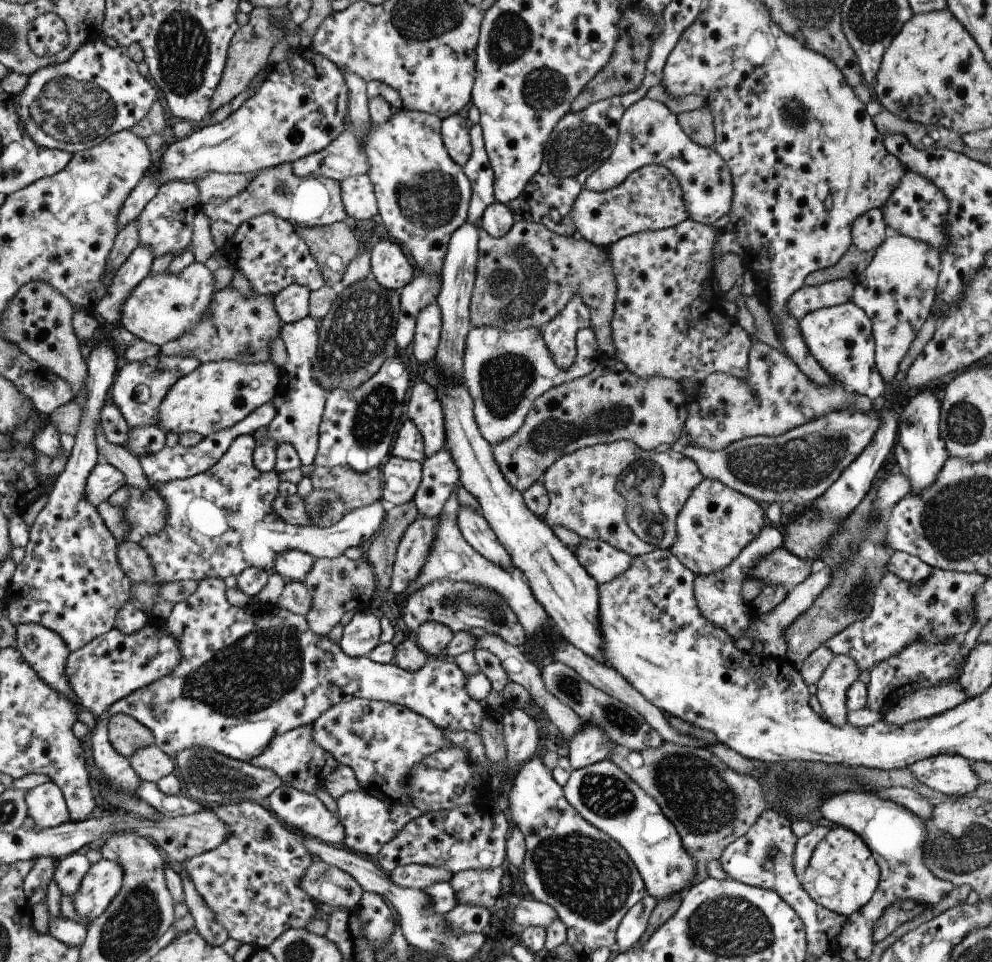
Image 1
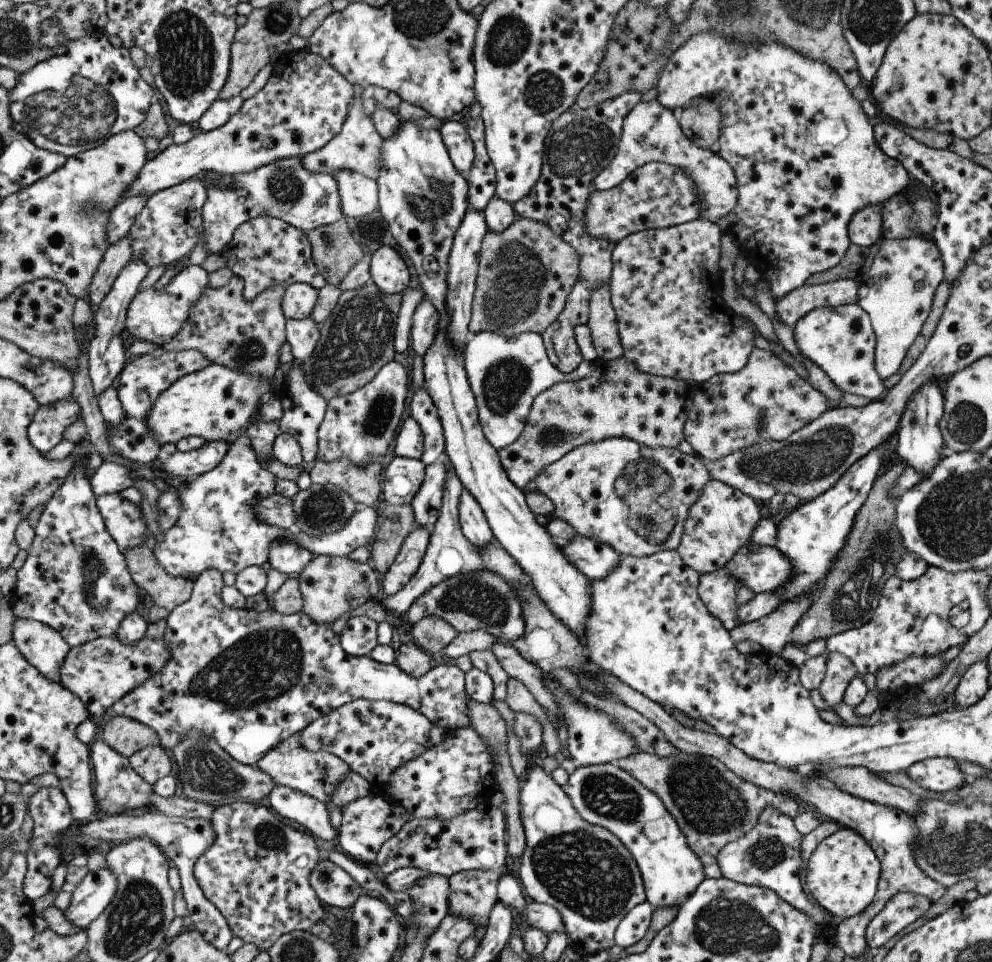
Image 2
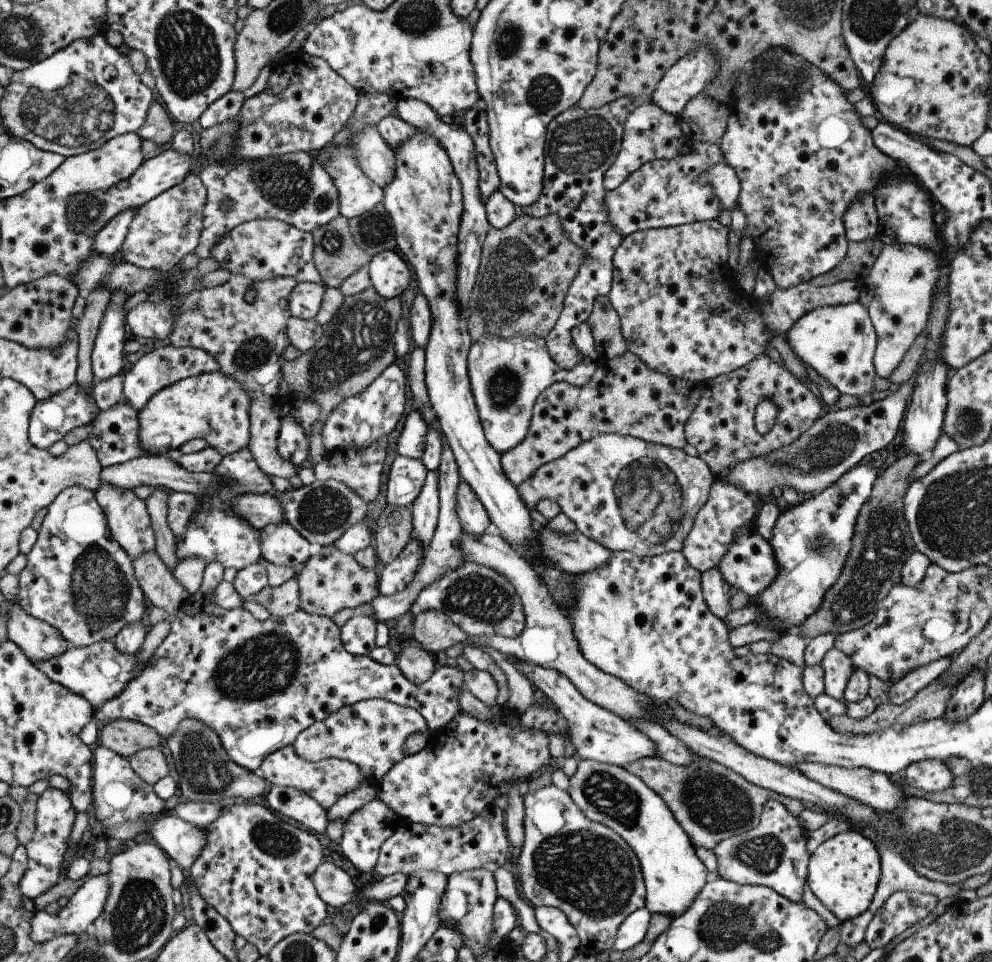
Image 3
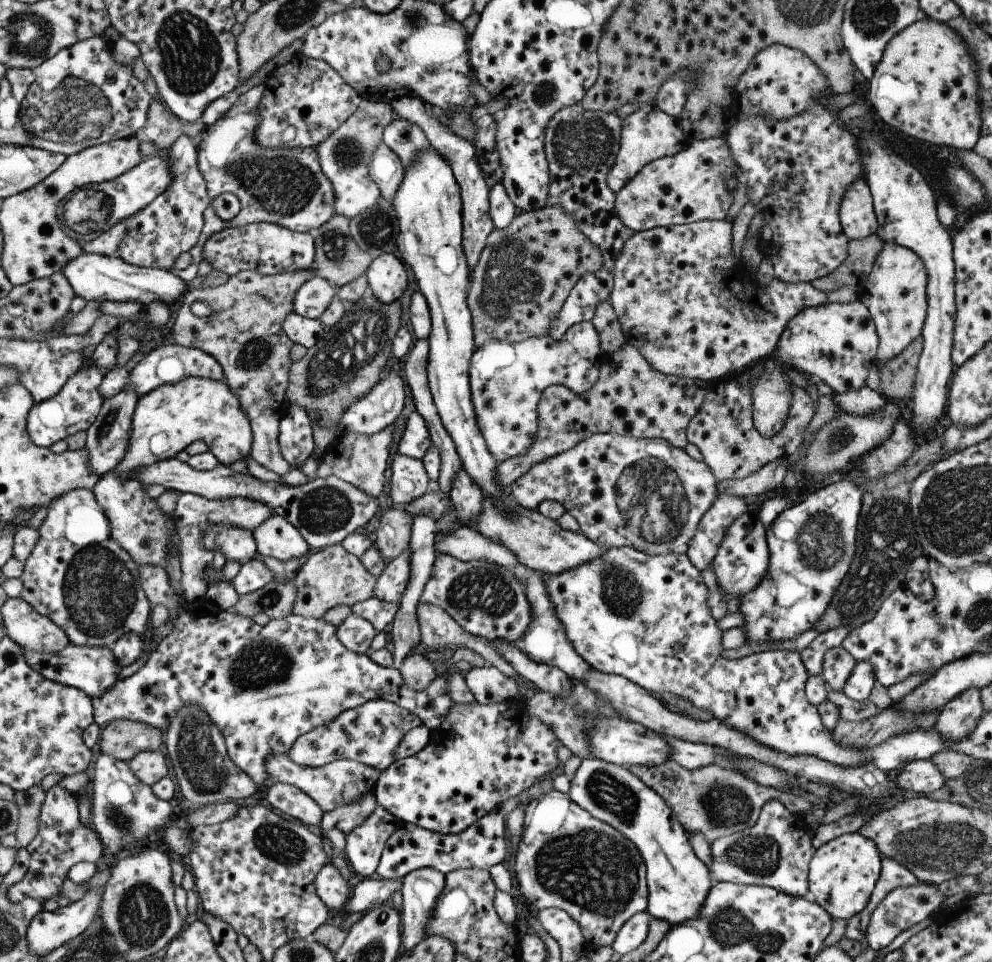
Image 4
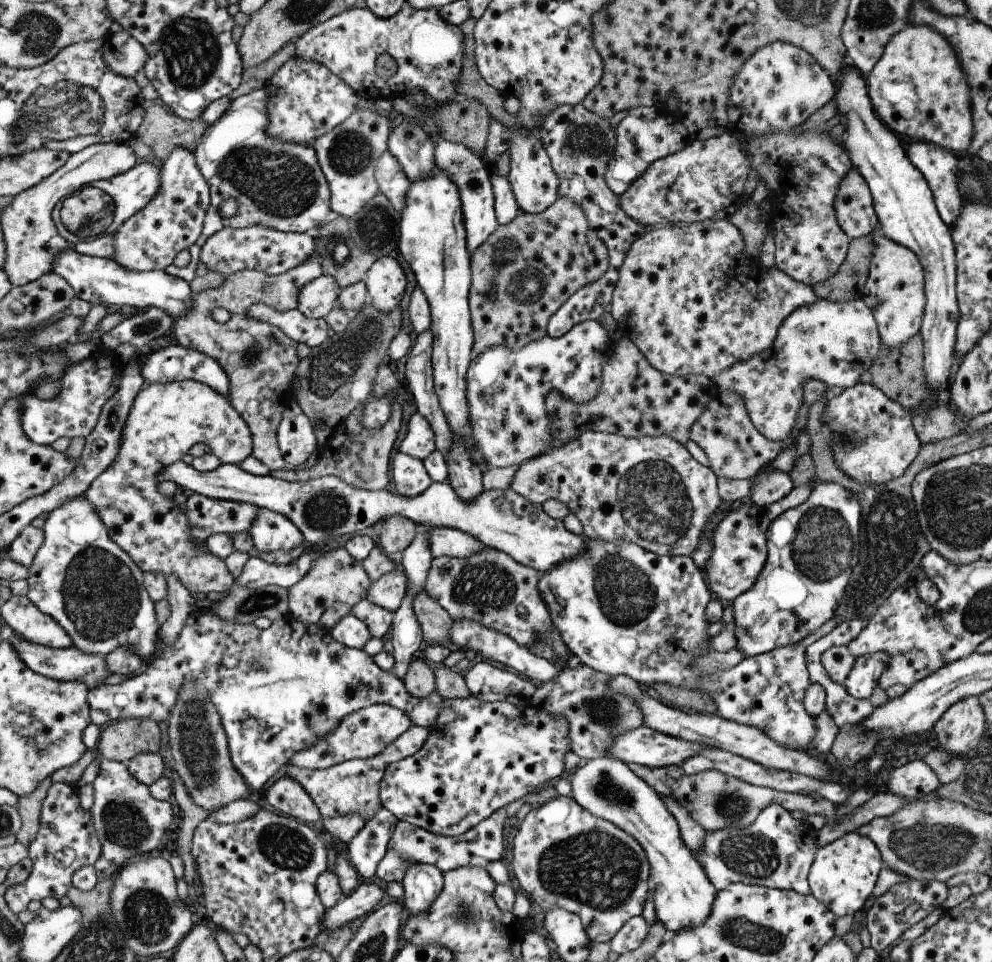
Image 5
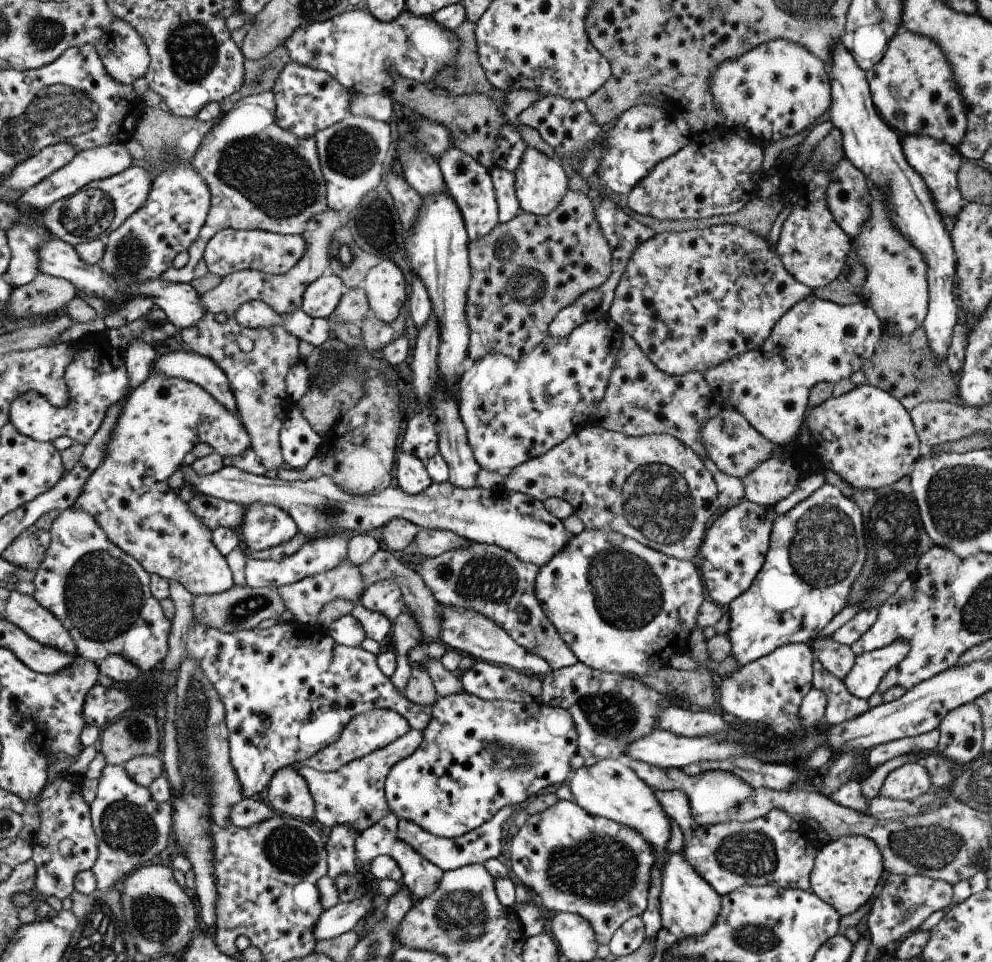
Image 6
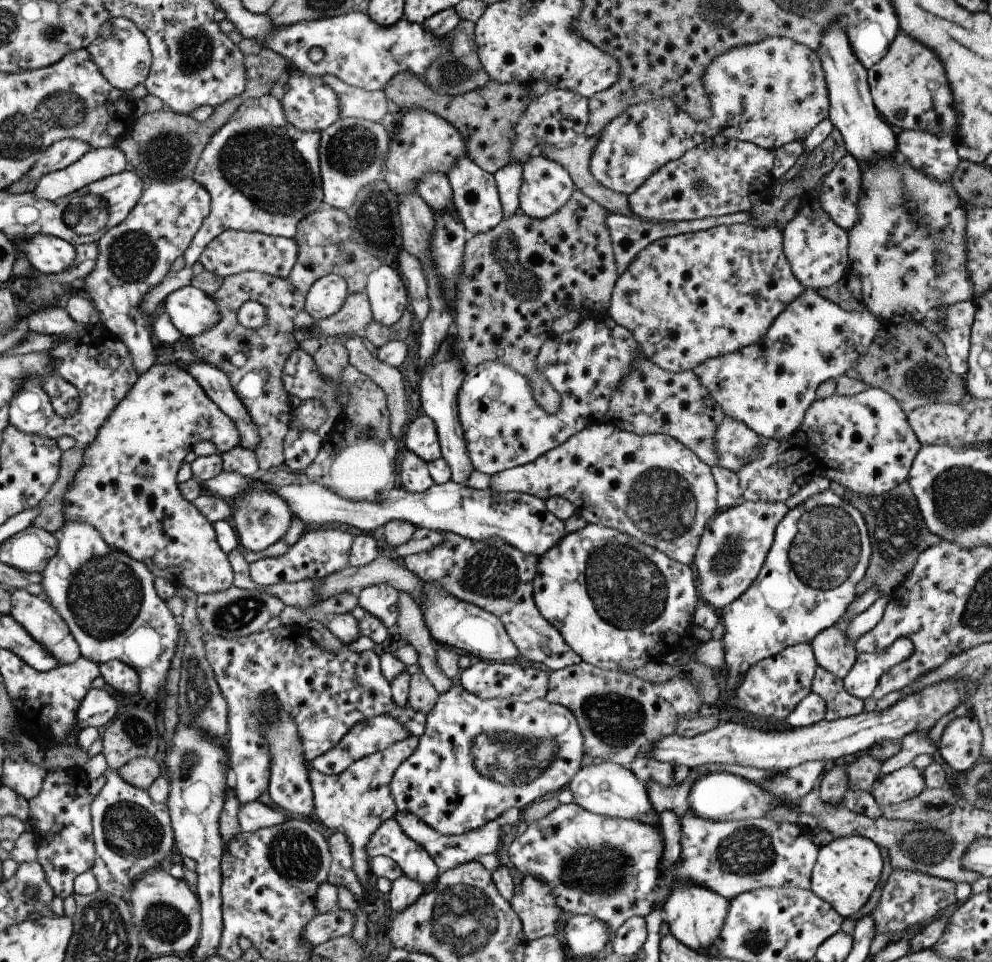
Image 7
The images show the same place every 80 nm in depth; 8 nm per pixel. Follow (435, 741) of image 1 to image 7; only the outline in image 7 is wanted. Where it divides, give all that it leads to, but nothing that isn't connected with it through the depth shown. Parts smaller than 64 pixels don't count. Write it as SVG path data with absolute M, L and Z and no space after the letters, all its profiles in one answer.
M377 715L376 717L365 719L363 722L351 726L333 748L310 760L307 763L307 767L315 769L324 775L338 775L356 760L369 756L377 751L382 751L407 736L407 731L399 721L387 715Z

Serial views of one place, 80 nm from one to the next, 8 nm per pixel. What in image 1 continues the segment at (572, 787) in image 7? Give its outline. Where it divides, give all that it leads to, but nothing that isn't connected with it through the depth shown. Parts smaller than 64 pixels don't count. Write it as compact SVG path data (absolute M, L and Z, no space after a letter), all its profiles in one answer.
M608 759L601 760L590 766L569 771L567 782L561 786L561 790L565 801L581 816L584 822L587 822L603 834L607 834L608 838L617 842L618 846L625 850L627 857L635 866L645 886L646 894L653 896L655 901L668 898L671 894L680 894L683 890L692 886L689 882L693 878L695 864L689 858L689 854L683 850L677 830L675 830L669 820L665 819L655 800L645 794L613 762L610 762Z

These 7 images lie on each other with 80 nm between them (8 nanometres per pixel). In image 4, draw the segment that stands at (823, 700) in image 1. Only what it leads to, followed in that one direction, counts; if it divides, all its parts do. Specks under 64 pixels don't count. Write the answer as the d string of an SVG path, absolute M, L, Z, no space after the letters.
M841 647L825 652L821 664L821 677L829 692L842 692L843 686L855 667L855 660Z

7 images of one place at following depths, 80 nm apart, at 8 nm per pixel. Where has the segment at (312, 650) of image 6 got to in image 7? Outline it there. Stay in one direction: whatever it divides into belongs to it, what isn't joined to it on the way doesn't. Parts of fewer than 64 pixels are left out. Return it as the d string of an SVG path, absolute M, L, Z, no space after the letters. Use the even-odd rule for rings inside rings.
M279 625L278 627L245 635L236 639L224 639L205 633L202 638L204 655L211 665L214 679L227 703L227 738L228 766L230 768L231 790L240 806L257 801L257 798L268 787L270 775L267 743L262 732L264 724L272 725L280 721L279 711L283 709L292 718L298 728L298 735L308 763L330 748L333 748L343 738L343 735L354 724L377 715L387 715L399 721L407 731L408 736L419 738L424 731L425 717L423 713L415 712L407 707L398 707L390 695L390 682L387 682L380 671L380 660L372 650L362 653L350 651L343 645L338 651L326 653L321 651L305 636L307 625ZM273 697L278 702L278 710L269 715L264 710L264 698Z

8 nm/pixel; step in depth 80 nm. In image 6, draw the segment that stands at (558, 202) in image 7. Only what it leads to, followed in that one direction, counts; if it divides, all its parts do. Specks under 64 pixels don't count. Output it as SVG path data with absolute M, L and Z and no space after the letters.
M523 146L522 155L514 174L514 191L519 210L530 215L548 215L564 197L568 186L568 176L557 160L553 160L535 149Z

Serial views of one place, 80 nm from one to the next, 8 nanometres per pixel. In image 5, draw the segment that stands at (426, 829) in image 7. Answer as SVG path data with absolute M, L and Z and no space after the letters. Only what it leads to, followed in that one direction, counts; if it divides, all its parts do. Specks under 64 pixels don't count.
M505 807L497 809L473 828L456 837L436 835L408 822L397 821L387 842L387 850L373 873L379 880L388 883L401 882L407 866L413 863L436 866L442 873L466 866L484 868L489 862L499 861L503 854L503 824L506 818Z

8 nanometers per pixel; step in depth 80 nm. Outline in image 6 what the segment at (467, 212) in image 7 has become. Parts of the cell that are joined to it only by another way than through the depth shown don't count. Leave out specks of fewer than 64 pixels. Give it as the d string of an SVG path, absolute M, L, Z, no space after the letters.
M458 148L447 149L437 159L447 194L459 209L469 241L485 236L498 223L498 210L489 170Z

